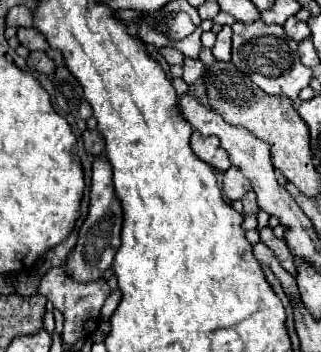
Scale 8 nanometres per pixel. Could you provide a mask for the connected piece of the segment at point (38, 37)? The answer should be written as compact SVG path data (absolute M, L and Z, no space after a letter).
M19 27L17 31L17 39L23 47L27 47L29 51L35 51L35 49L41 49L41 51L47 51L49 49L49 43L45 39L43 33L39 33L37 29L25 29L25 27Z

